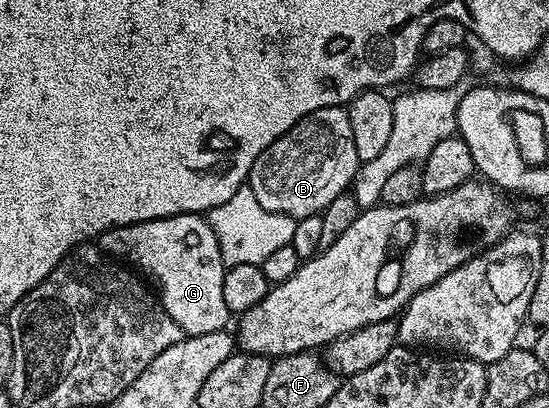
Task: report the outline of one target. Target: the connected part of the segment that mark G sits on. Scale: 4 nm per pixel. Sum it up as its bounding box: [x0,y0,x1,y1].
[99,214,231,336]

